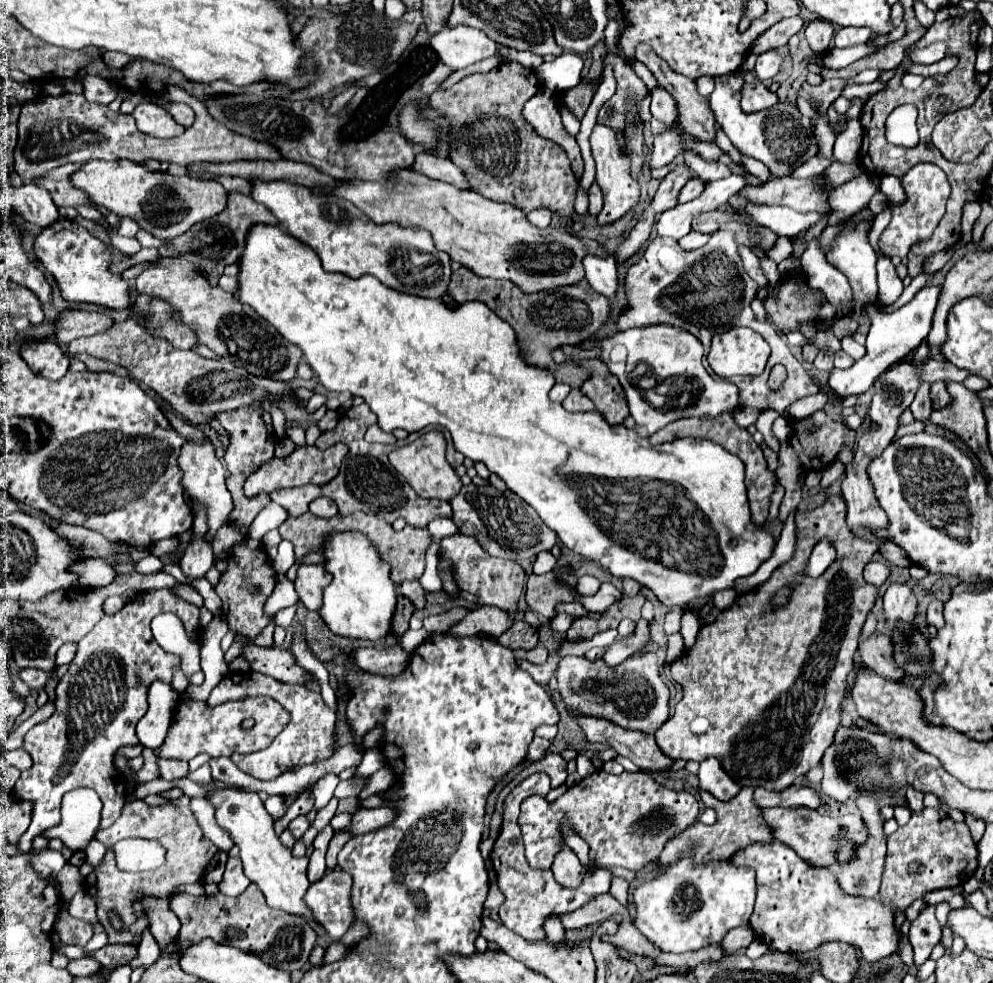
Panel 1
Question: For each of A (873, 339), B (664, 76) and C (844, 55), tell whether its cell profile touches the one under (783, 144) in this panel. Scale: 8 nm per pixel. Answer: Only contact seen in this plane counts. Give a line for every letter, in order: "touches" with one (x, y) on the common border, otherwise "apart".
A: apart
B: touches (712, 111)
C: apart

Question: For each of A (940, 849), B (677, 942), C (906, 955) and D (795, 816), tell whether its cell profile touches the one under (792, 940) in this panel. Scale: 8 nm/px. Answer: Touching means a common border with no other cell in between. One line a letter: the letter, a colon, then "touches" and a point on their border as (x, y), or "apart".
A: touches (887, 903)
B: touches (755, 884)
C: touches (898, 944)
D: touches (799, 856)

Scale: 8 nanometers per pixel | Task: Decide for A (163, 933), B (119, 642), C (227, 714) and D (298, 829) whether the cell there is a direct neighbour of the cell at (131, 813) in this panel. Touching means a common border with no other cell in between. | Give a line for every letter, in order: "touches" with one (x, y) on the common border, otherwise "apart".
A: touches (152, 898)
B: touches (113, 822)
C: apart
D: apart

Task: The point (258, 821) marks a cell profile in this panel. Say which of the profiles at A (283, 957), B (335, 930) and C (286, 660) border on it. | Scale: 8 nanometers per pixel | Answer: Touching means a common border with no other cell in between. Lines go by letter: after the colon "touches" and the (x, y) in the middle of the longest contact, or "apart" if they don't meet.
A: touches (277, 908)
B: touches (306, 901)
C: apart

